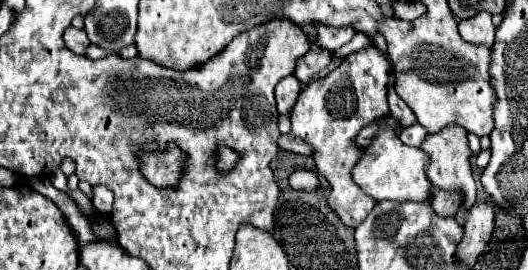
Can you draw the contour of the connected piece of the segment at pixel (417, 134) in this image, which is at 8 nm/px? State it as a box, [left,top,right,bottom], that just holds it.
[401,124,427,147]

